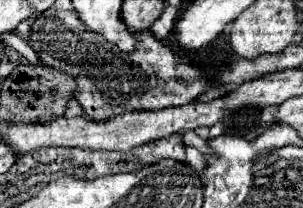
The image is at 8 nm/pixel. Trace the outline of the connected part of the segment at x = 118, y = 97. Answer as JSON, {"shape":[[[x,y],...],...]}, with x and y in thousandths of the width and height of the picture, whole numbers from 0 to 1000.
{"shape":[[[132,130],[106,139],[99,216],[139,303],[185,332],[218,332],[231,361],[257,370],[251,476],[277,514],[284,563],[304,582],[350,582],[370,553],[396,553],[416,534],[607,505],[647,476],[673,438],[673,399],[686,389],[686,370],[660,332],[594,303],[581,264],[502,168],[495,139],[462,159],[449,245],[422,264],[383,245],[383,226],[356,226],[356,207],[330,188],[330,168],[304,168],[297,149],[158,149]]]}

